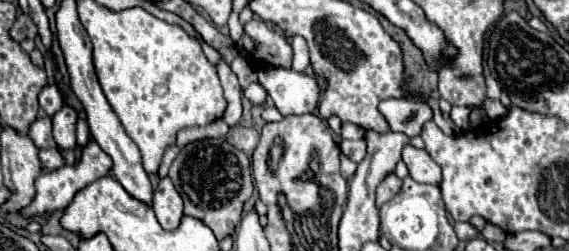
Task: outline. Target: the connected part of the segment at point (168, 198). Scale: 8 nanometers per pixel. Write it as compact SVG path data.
M168 177L162 179L160 185L158 185L158 189L154 191L152 209L156 213L158 223L166 231L174 231L182 223L184 203L182 203L182 197L178 195L178 191L174 189L174 185L172 185L172 181Z

